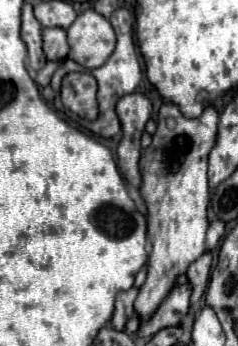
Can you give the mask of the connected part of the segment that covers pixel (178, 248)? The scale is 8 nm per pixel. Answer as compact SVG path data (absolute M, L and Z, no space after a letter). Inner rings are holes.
M163 103L157 115L157 131L151 145L141 155L143 187L141 197L147 203L147 237L151 243L149 271L139 295L135 311L141 319L149 319L159 303L169 295L177 275L185 273L189 263L199 259L205 251L207 235L207 207L209 207L209 181L207 157L215 145L219 113L207 105L199 117L185 117L175 103Z

